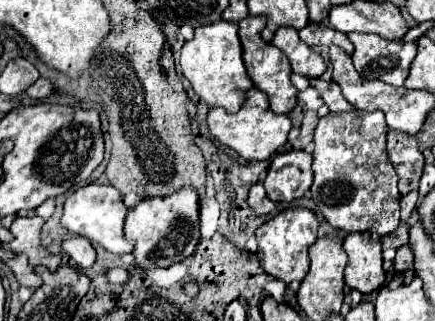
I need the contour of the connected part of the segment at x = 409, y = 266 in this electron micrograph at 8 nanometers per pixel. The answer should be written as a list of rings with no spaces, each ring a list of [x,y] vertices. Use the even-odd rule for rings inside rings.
[[[402,246],[398,248],[398,254],[394,258],[394,266],[400,274],[404,274],[406,284],[414,278],[414,252],[410,246]]]

